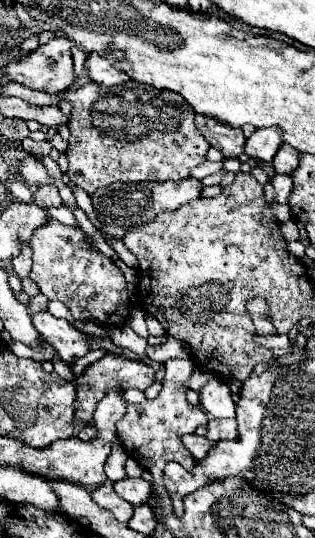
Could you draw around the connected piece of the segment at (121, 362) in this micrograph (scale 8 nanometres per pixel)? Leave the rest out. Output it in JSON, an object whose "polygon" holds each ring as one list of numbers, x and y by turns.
{"polygon":[[102,356,98,362,90,364,80,376,74,376,72,382,76,384,76,404,74,404,74,416,78,422,84,424,92,424,92,414,98,406,98,402,106,396,108,390,116,390,116,392,124,392,128,388,138,388,138,390,146,390,150,384,154,384,154,368,144,364,144,362,134,362,128,360,126,356]]}

